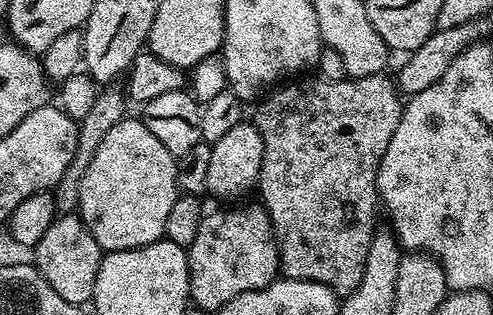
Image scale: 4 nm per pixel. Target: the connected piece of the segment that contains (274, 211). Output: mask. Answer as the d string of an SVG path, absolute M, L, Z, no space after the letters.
M386 73L365 76L364 78L346 77L341 79L340 82L329 82L322 76L314 77L309 79L308 82L295 82L292 86L280 85L278 88L272 89L258 103L258 105L260 104L259 111L256 112L255 118L253 117L253 124L261 132L263 163L257 183L257 194L263 197L261 205L266 210L267 215L271 217L271 227L275 230L275 237L279 244L279 265L282 273L289 278L325 284L329 289L335 291L336 295L346 296L355 291L357 284L361 284L361 276L365 272L365 256L369 256L369 244L373 240L377 229L377 221L375 222L375 202L377 206L375 181L377 180L377 172L381 160L385 156L385 148L389 148L389 140L393 140L393 132L397 132L397 124L403 115L405 102L397 89L396 83L392 79L390 82Z

